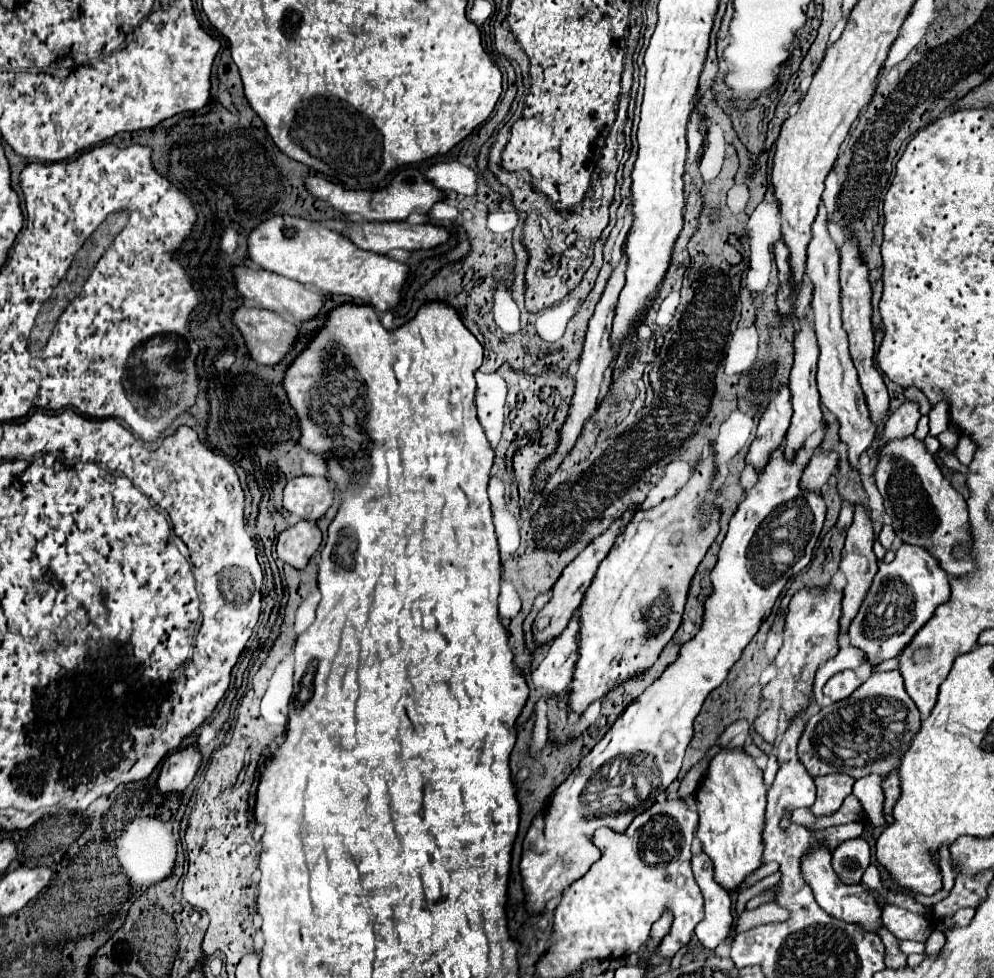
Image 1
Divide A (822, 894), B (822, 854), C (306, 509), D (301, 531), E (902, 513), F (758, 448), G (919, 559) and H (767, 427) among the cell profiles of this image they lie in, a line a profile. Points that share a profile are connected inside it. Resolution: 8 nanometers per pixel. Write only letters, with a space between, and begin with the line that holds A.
A B
C
D
E
F H
G

